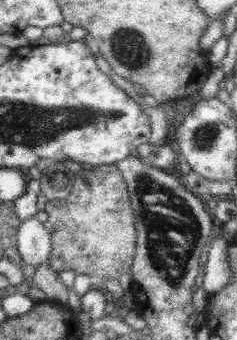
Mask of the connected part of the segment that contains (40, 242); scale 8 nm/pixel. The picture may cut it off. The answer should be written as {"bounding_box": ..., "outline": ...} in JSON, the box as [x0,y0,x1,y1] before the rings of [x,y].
{"bounding_box":[17,218,52,265],"outline":[[[37,218],[20,222],[17,233],[17,249],[22,263],[35,265],[47,263],[52,251],[51,235]]]}

